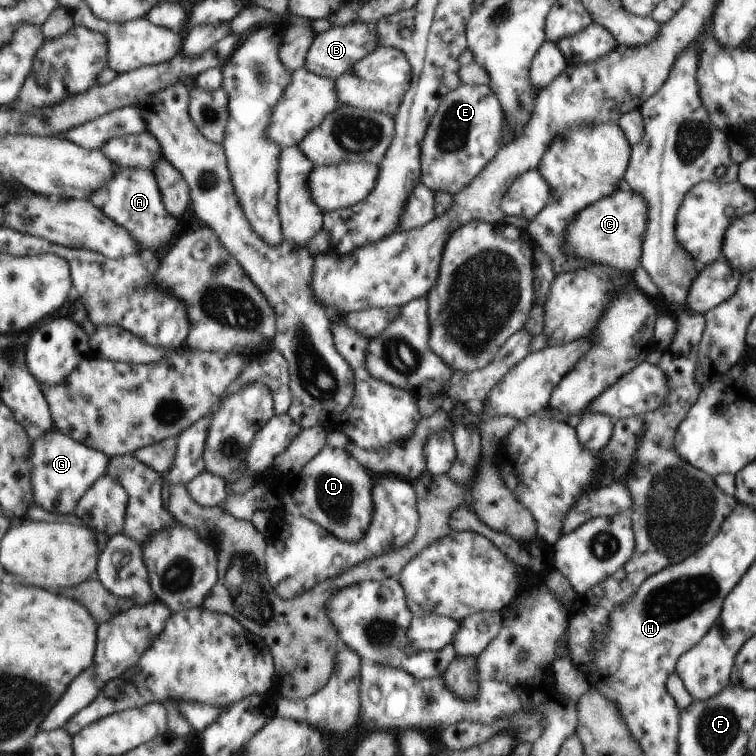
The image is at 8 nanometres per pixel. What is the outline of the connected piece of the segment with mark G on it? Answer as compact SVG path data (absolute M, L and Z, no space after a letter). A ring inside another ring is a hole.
M58 428L45 434L40 440L33 441L32 452L34 452L32 482L36 503L54 514L63 515L76 512L86 493L108 473L112 458L101 450L64 434Z

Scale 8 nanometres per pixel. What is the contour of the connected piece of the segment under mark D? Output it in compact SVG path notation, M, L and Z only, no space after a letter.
M327 444L296 479L294 490L284 502L286 512L294 517L306 516L315 519L320 526L335 534L336 538L346 542L360 542L372 522L373 479L374 476L366 468L362 468L358 460L350 456L346 449L334 448Z

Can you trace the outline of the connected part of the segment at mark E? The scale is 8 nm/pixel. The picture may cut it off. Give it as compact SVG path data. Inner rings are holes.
M460 84L458 88L451 90L438 103L439 110L431 121L427 136L422 144L422 172L421 182L431 187L434 192L456 195L474 181L499 154L503 148L504 110L499 97L488 85Z

